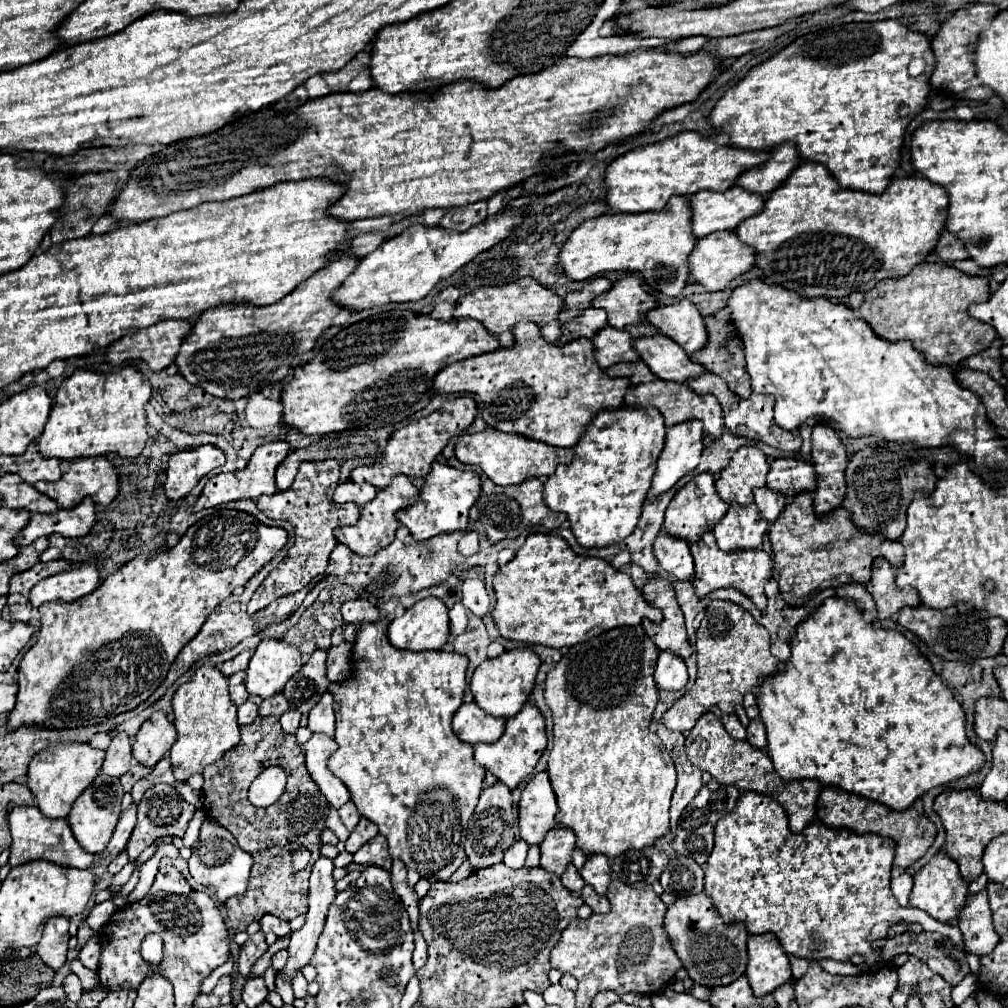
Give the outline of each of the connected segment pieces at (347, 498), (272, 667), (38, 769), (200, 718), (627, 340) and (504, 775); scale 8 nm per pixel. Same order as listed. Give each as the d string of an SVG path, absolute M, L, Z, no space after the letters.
M346 481L346 483L340 483L336 489L334 489L334 503L342 505L342 503L356 503L358 507L366 505L368 501L372 501L376 495L376 487L372 487L370 483L352 483L352 481Z
M262 639L248 665L246 689L262 699L280 693L286 681L302 667L298 647L280 639Z
M56 743L34 755L28 765L28 789L34 793L38 809L46 817L68 817L72 803L96 779L104 755L102 749L94 749L88 743Z
M210 663L202 665L190 677L190 681L186 681L184 685L178 687L178 691L174 693L174 699L172 699L172 707L174 707L174 717L176 717L174 725L178 729L178 741L170 749L170 761L172 761L172 771L174 771L176 781L188 781L194 773L202 773L208 765L212 765L226 751L230 751L234 745L238 745L240 725L238 725L238 719L236 719L236 705L230 699L228 677L220 669L216 669L214 665L210 665Z
M606 325L598 335L594 335L594 351L596 363L602 369L608 369L622 361L638 361L638 353L632 347L632 337L626 331L618 331Z
M526 703L518 715L506 719L506 731L498 741L474 745L474 751L476 751L474 759L476 763L484 765L490 773L494 773L500 783L514 789L522 779L526 779L532 773L540 755L546 749L546 743L548 743L548 737L546 737L544 717L538 711L538 707L534 707L534 703Z

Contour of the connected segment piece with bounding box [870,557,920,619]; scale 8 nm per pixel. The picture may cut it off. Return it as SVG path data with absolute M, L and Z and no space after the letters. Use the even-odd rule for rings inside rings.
M878 557L872 563L872 597L878 607L878 619L894 617L902 607L918 607L920 597L912 587L898 589L894 583L894 567Z

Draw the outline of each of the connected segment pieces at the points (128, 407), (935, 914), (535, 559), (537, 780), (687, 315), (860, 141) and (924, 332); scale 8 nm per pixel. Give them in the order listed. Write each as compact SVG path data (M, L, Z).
M120 367L112 373L92 373L78 369L58 389L56 403L38 441L44 457L82 459L98 455L118 455L136 459L148 439L144 405L150 401L150 381L134 367Z
M938 851L916 875L914 875L914 889L910 893L910 905L926 911L932 919L948 923L950 919L958 917L968 893L968 883L962 879L956 861L952 861L944 851Z
M530 533L526 543L516 551L514 559L498 569L492 581L496 593L496 607L492 619L504 639L528 643L528 645L546 645L546 647L572 647L580 641L586 641L590 635L600 635L602 631L620 627L620 625L638 625L644 617L660 623L662 613L652 607L642 593L636 589L634 581L616 571L610 563L596 557L574 555L568 543L560 535Z
M542 771L522 791L518 803L520 837L530 845L540 845L546 833L558 827L554 819L556 813L558 813L556 795L552 791L548 773Z
M688 299L672 305L658 305L646 317L662 335L676 341L688 355L702 349L706 343L704 317Z
M900 21L848 23L818 29L796 39L796 43L788 45L766 63L750 69L746 79L728 89L716 103L710 113L710 123L718 131L728 133L730 143L742 149L770 151L792 141L802 159L822 163L842 187L882 193L900 165L906 127L926 109L934 63L930 39L924 33L910 31Z
M920 263L904 277L878 283L878 287L864 295L864 303L858 311L878 337L890 343L908 339L930 365L956 367L970 355L988 349L998 335L994 327L990 327L988 335L988 325L968 315L968 307L972 303L986 301L988 297L990 281L986 277L966 275L950 265Z

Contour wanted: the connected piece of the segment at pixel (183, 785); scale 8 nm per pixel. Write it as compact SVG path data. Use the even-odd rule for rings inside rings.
M177 782L176 790L187 803L194 805L196 809L203 807L200 793L192 789L187 782Z

